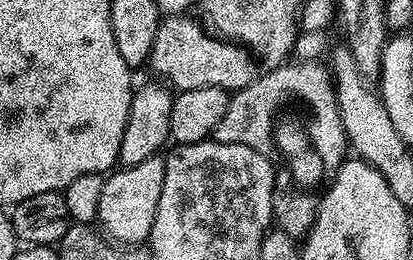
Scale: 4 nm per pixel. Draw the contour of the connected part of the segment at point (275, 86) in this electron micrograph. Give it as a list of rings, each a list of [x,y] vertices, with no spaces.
[[[312,61],[292,62],[280,64],[274,70],[260,75],[250,85],[235,92],[229,98],[227,112],[215,126],[211,138],[220,144],[246,145],[267,159],[275,160],[278,152],[273,138],[270,135],[250,137],[250,123],[254,127],[269,124],[268,99],[280,99],[280,95],[300,95],[301,98],[308,99],[309,103],[312,103],[312,107],[316,107],[316,119],[312,119],[312,128],[308,130],[308,135],[316,135],[316,140],[312,145],[325,168],[334,171],[347,156],[348,146],[340,111],[337,109],[331,74],[323,64],[318,65]]]

